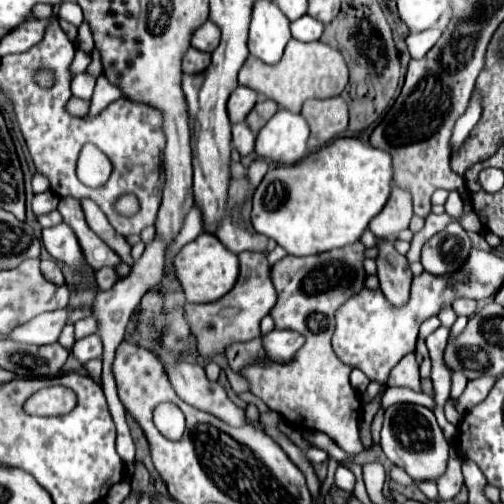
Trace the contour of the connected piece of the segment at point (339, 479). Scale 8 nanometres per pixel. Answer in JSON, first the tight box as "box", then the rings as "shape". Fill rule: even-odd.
{"box":[335,465,355,491],"shape":[[[339,465],[337,471],[335,471],[335,485],[337,485],[339,489],[353,491],[353,487],[355,487],[355,475],[353,475],[347,467]]]}

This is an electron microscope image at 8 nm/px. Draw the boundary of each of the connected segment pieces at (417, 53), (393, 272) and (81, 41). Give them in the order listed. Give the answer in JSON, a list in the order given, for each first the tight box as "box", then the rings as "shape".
[{"box":[405,29,441,59],"shape":[[[427,29],[421,33],[411,33],[405,41],[407,41],[407,49],[411,53],[413,59],[421,59],[427,55],[427,51],[435,45],[435,41],[439,41],[441,31],[439,29]]]},{"box":[377,241,411,307],"shape":[[[389,241],[379,243],[379,257],[377,257],[377,277],[381,281],[381,291],[393,307],[407,305],[409,291],[411,291],[411,271],[409,263],[403,255],[399,255]]]},{"box":[77,21,93,53],"shape":[[[83,21],[81,27],[79,27],[79,35],[77,35],[77,47],[91,53],[93,51],[93,35],[91,35],[91,29],[89,29],[89,23]]]}]

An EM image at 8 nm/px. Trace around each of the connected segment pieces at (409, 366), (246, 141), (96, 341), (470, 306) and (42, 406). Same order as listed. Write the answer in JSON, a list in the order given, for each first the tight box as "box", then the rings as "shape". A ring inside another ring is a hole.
[{"box":[387,353,421,393],"shape":[[[409,353],[405,355],[389,373],[387,387],[409,387],[417,393],[421,393],[421,383],[419,383],[419,365],[415,361],[415,355]]]},{"box":[233,121,257,155],"shape":[[[245,121],[233,125],[233,145],[241,155],[249,155],[253,151],[255,139],[257,139],[257,135],[249,129],[249,125]]]},{"box":[71,335,103,365],"shape":[[[89,335],[89,337],[85,337],[85,339],[79,339],[79,341],[73,345],[71,351],[73,351],[75,359],[77,359],[81,365],[85,365],[87,361],[101,357],[103,345],[101,345],[99,335]]]},{"box":[453,299,477,317],"shape":[[[455,299],[455,303],[453,303],[455,313],[467,315],[467,317],[471,317],[475,313],[475,307],[477,307],[477,301],[473,301],[473,299]]]},{"box":[25,385,75,417],"shape":[[[63,385],[45,387],[37,391],[31,399],[25,403],[25,411],[29,415],[43,415],[43,417],[55,417],[55,415],[67,415],[75,407],[75,393]]]}]

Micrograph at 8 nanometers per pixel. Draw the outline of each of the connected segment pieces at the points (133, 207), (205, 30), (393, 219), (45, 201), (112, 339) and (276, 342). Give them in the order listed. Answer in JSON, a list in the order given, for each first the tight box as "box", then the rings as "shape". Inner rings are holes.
[{"box":[115,195,139,217],"shape":[[[123,195],[115,201],[115,211],[123,217],[131,217],[135,215],[135,211],[139,211],[139,201],[135,199],[135,195]]]},{"box":[191,19,221,53],"shape":[[[207,19],[207,21],[193,33],[193,37],[191,37],[191,47],[199,49],[199,51],[213,53],[215,47],[219,45],[219,41],[221,41],[221,31],[219,31],[219,27],[217,27],[211,19]]]},{"box":[369,187,413,239],"shape":[[[393,187],[391,199],[383,207],[383,211],[369,223],[369,229],[375,233],[377,239],[389,239],[399,231],[407,229],[411,217],[413,217],[411,195],[403,189]]]},{"box":[31,191,59,215],"shape":[[[45,191],[41,195],[35,195],[33,203],[31,203],[33,213],[41,215],[41,213],[47,213],[47,211],[53,211],[57,209],[57,201],[59,201],[59,197],[53,191]]]},{"box":[93,237,163,369],"shape":[[[155,237],[153,243],[149,243],[145,247],[145,253],[141,255],[141,259],[135,261],[135,267],[131,269],[129,277],[121,279],[113,289],[109,291],[101,291],[93,303],[93,315],[99,321],[99,335],[101,339],[105,339],[105,367],[109,369],[115,357],[115,351],[119,347],[119,343],[123,341],[123,333],[125,333],[125,325],[129,321],[131,311],[137,307],[137,303],[141,301],[141,297],[147,293],[147,289],[155,283],[159,283],[161,279],[161,269],[163,269],[163,243],[159,241],[159,237]]]},{"box":[261,329,305,363],"shape":[[[273,329],[261,339],[263,339],[263,349],[267,357],[277,363],[289,363],[297,353],[297,349],[305,343],[303,335],[295,331],[281,331],[281,329]]]}]

